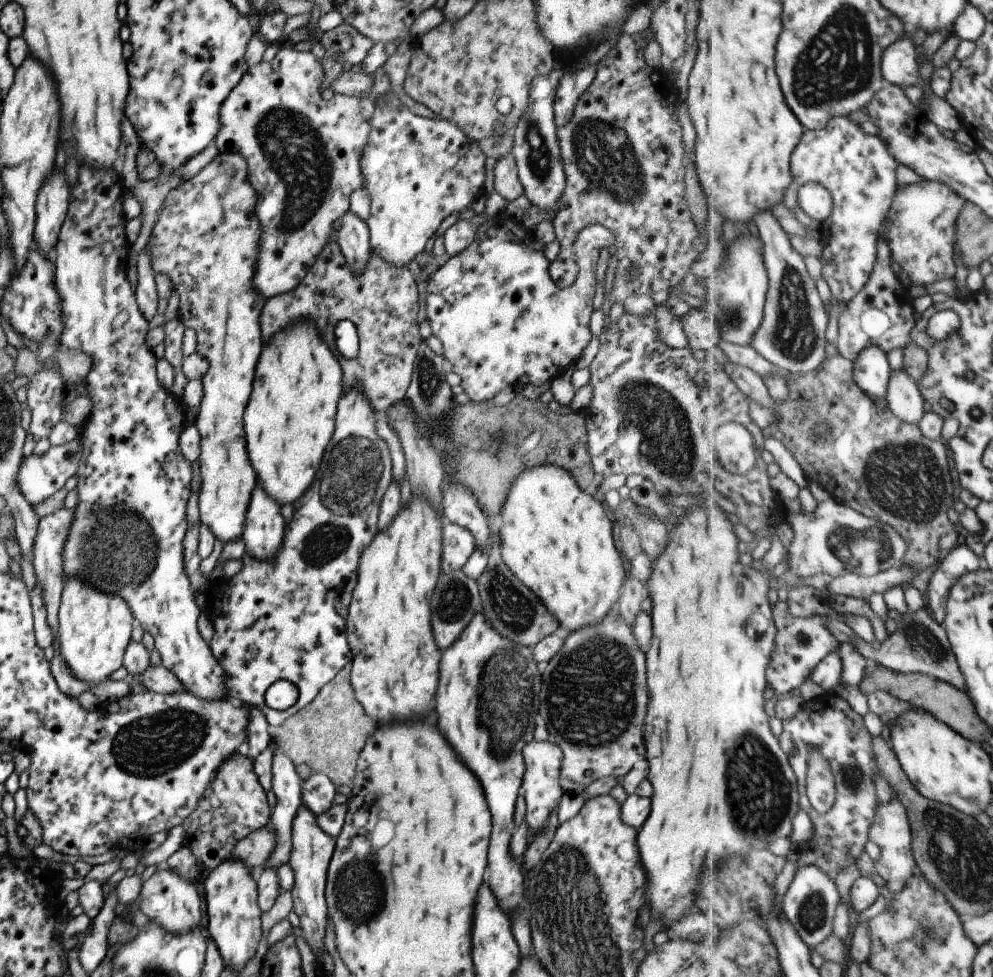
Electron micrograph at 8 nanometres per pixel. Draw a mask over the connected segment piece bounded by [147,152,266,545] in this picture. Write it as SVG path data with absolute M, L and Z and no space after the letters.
M219 152L196 176L167 192L147 244L155 275L166 274L171 279L172 292L177 292L179 307L176 318L185 324L185 328L194 329L197 336L195 351L208 361L208 370L201 378L203 397L195 416L195 425L201 436L199 520L207 524L224 545L242 537L252 489L258 482L248 456L243 416L250 400L256 360L262 352L260 312L266 298L258 296L259 292L253 287L261 224L256 216L257 192L248 175L245 156L237 152Z

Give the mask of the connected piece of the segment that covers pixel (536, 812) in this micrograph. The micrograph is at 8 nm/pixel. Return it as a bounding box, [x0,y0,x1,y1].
[522,739,564,833]

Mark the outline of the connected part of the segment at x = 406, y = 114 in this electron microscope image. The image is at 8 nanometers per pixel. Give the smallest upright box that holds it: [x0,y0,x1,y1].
[361,90,486,268]

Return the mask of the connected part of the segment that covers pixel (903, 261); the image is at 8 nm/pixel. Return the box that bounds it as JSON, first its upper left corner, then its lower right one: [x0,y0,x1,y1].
[885,179,968,287]

